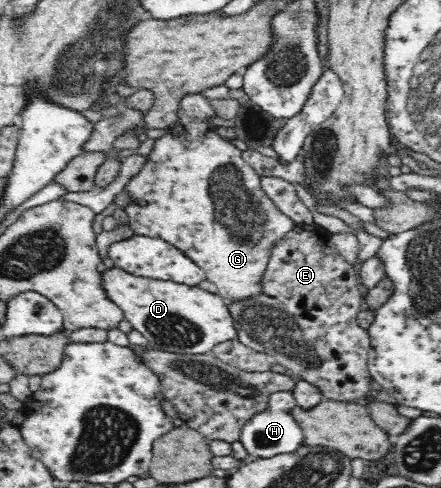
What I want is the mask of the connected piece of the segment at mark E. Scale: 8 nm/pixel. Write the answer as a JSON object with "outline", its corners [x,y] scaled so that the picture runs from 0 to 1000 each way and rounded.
{"outline":[[[673,461],[619,504],[599,555],[601,605],[583,605],[583,613],[565,613],[565,621],[512,621],[535,662],[537,697],[546,705],[605,725],[619,742],[660,756],[667,775],[683,773],[683,779],[719,793],[735,818],[800,822],[837,801],[832,742],[841,699],[810,664],[810,645],[823,635],[823,605],[810,588],[810,551],[769,525],[766,510],[746,500],[746,490],[748,477],[728,461]]]}

